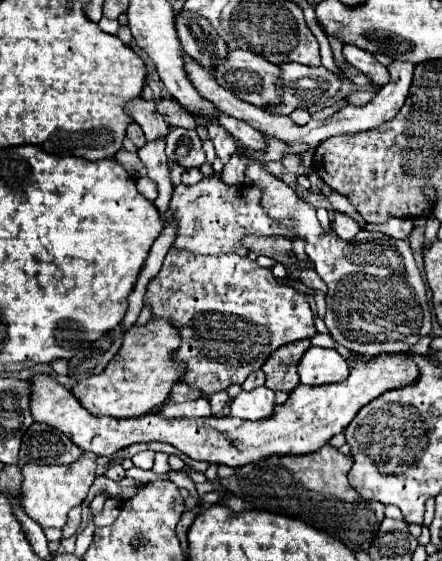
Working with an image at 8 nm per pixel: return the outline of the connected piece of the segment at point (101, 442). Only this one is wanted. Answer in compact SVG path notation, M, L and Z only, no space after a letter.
M385 353L371 359L355 359L351 373L343 383L307 387L297 385L283 405L277 405L273 415L261 421L243 421L233 417L203 417L203 419L165 419L157 413L145 417L97 417L81 407L77 397L59 385L49 375L35 375L31 379L31 413L37 423L45 423L63 431L79 449L95 455L113 455L135 443L161 441L179 449L183 455L227 467L241 467L261 461L271 455L301 455L321 449L337 433L343 433L357 411L383 395L385 391L413 385L419 377L417 363L409 353Z

